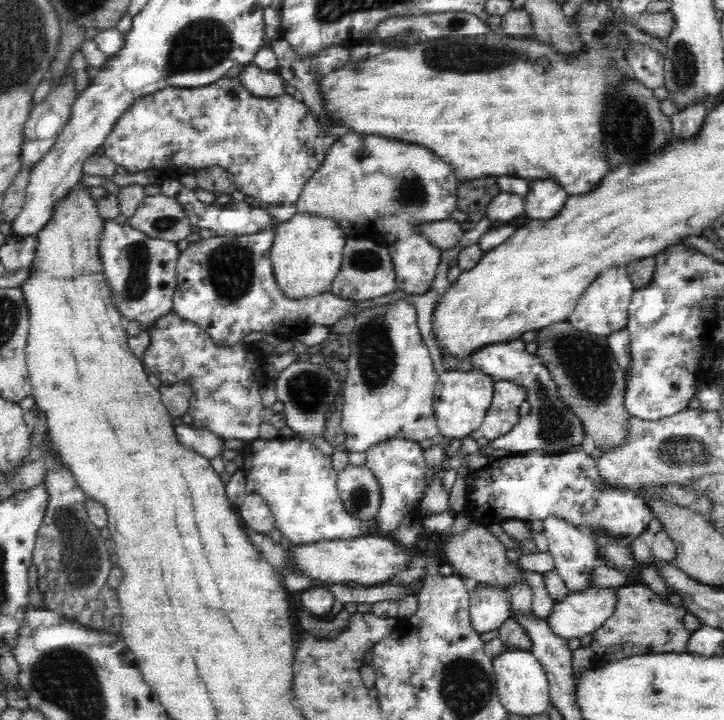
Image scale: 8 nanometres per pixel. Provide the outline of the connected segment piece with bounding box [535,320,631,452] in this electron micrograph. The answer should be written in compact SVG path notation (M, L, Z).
M568 320L537 330L535 338L537 356L544 362L558 385L559 396L564 404L580 418L587 430L589 446L598 446L603 452L608 448L624 444L624 434L629 432L630 414L626 411L624 398L627 381L625 372L615 362L607 337L574 328Z

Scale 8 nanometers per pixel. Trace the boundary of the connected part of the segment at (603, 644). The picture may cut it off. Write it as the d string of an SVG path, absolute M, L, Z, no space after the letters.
M645 583L622 586L616 590L616 604L613 615L604 621L601 628L592 633L590 648L594 652L592 661L604 666L630 656L644 654L686 653L690 632L682 622L684 609L662 601Z

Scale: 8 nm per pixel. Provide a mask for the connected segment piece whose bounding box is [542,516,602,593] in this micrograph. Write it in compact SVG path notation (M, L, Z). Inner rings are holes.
M548 516L542 521L543 532L549 544L548 551L554 559L554 571L562 578L569 593L594 587L590 586L590 574L592 574L594 566L602 563L598 558L596 539L592 538L591 534L582 534L578 528L568 524L563 518Z

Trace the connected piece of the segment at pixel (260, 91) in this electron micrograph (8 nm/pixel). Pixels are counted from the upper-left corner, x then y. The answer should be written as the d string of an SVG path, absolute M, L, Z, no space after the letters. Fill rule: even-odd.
M253 63L244 66L238 74L238 79L244 85L244 89L258 98L272 98L285 93L285 80L278 72L262 70Z

